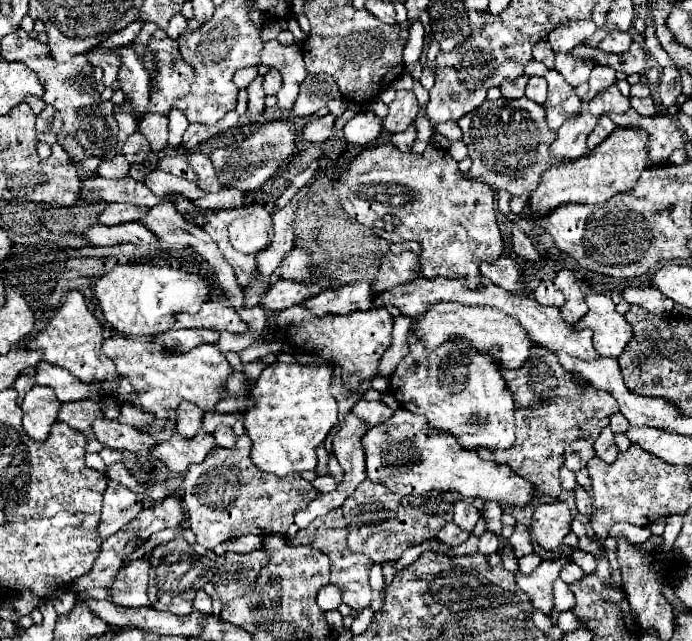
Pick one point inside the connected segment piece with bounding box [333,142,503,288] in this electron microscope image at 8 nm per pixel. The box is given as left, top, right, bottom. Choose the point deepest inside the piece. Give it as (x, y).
(400, 196)

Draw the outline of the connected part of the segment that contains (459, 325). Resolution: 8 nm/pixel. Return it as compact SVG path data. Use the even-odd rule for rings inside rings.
M433 304L427 310L425 318L421 318L421 322L413 322L411 330L413 330L413 336L417 336L417 340L421 340L421 344L431 350L437 348L439 344L445 344L457 338L457 340L469 342L479 354L495 356L497 352L499 354L497 358L503 362L505 368L523 366L529 354L529 346L533 344L515 318L507 318L507 314L493 310L489 306L479 308L479 306L463 306L463 304Z

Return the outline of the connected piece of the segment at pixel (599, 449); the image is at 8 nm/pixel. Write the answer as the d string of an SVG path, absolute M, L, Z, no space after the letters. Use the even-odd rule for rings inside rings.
M609 426L599 434L599 438L595 440L593 446L595 446L595 452L597 452L597 456L599 456L601 460L605 460L605 462L613 462L613 460L617 458L617 446L615 446L613 432L611 432Z

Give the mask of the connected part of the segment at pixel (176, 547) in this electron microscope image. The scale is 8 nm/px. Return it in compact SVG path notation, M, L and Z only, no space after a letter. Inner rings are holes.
M181 536L159 544L151 558L151 570L149 570L149 598L153 602L153 608L163 610L163 612L171 612L175 616L185 616L191 614L191 602L195 598L195 592L201 590L205 586L205 582L209 582L209 578L213 578L213 570L211 570L211 560L209 558L201 558L193 552L191 544L187 544Z

